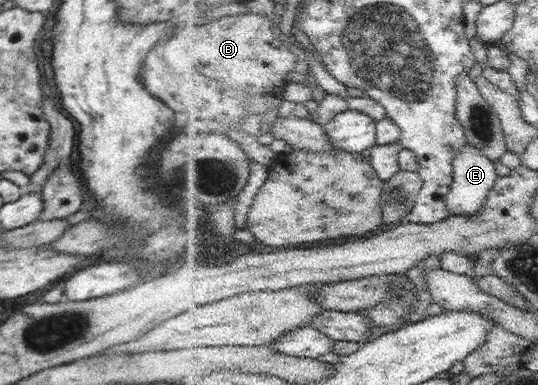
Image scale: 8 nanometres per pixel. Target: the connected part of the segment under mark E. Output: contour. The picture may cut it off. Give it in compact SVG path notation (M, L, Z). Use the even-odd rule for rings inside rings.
M467 145L462 153L458 153L455 159L454 183L449 198L446 199L450 213L453 217L474 217L484 209L489 202L492 190L501 179L498 175L497 162L494 162L484 151L480 151L474 145Z

